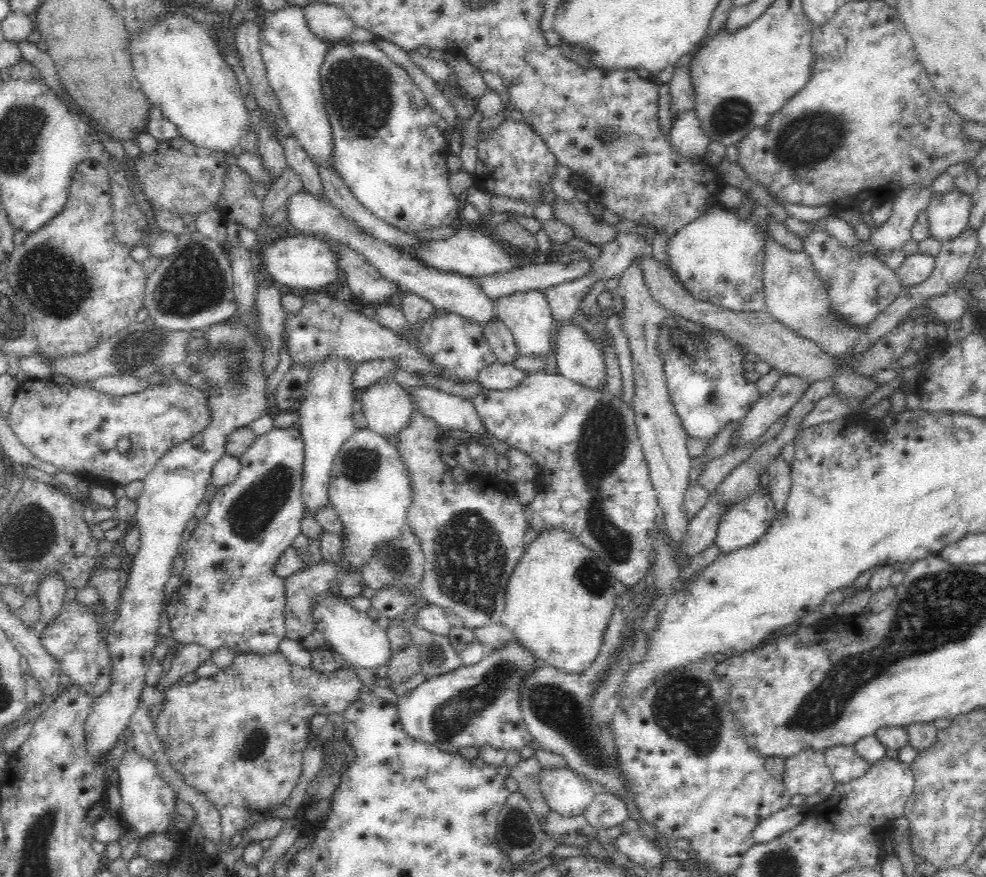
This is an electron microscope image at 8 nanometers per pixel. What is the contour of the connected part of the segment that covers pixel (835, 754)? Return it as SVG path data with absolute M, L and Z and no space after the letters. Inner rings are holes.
M837 745L825 752L825 764L830 768L835 783L850 783L866 773L871 764L858 756L853 746Z

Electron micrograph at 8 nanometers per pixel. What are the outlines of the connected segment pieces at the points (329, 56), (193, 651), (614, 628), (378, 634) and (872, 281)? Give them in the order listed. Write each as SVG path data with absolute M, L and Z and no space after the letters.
M338 42L338 44L331 45L327 50L320 69L320 76L324 102L333 134L334 150L331 156L331 164L338 171L346 187L360 201L360 204L370 210L376 218L383 220L405 233L418 234L419 232L429 231L442 226L451 226L454 220L460 216L462 206L457 195L449 187L449 176L451 172L446 161L450 154L448 140L443 131L436 127L436 111L430 107L430 104L424 97L424 93L410 79L406 70L396 65L382 50L378 50L373 42L368 42L367 44Z
M196 643L180 644L171 669L159 680L158 692L164 693L164 690L167 690L178 679L182 679L185 674L195 672L206 660L211 660L211 650Z
M613 609L602 636L598 656L590 668L580 673L567 673L542 664L523 678L519 701L524 722L538 749L542 748L548 754L560 755L568 763L568 769L579 773L595 789L614 794L621 799L630 798L634 802L634 795L620 769L611 725L602 726L592 719L592 701L608 670L610 658L620 643L624 617L625 613L620 609Z
M328 593L313 608L317 629L325 636L331 649L336 650L348 664L355 668L365 668L376 672L377 668L388 664L393 653L387 632L365 612L357 611L346 603L345 597Z
M816 229L810 233L808 238L803 240L803 252L812 259L814 269L819 275L819 280L826 285L832 310L836 311L846 323L850 323L856 328L870 325L874 318L884 312L894 300L898 300L898 296L904 291L905 286L902 285L902 280L898 277L897 272L891 270L885 262L880 259L874 259L870 253L864 253L842 244L824 229Z

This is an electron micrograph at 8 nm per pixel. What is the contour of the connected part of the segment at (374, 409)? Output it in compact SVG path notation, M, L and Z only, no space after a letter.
M389 377L372 384L362 394L361 402L368 429L395 441L410 422L414 409L407 390Z

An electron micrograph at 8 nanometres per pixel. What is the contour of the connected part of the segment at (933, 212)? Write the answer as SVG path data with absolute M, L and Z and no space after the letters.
M954 188L946 194L935 194L925 208L931 237L944 242L961 236L967 229L970 209L969 193Z

